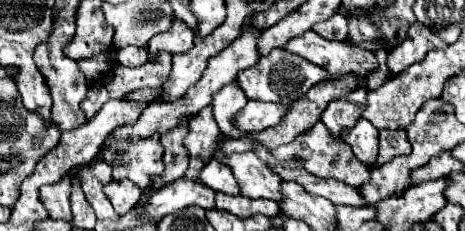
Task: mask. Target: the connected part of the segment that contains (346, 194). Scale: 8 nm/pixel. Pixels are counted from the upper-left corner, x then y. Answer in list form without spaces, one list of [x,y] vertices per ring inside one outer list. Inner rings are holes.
[[[269,163],[269,167],[275,173],[279,173],[283,179],[297,179],[297,183],[303,185],[311,195],[325,197],[333,205],[353,205],[353,207],[367,205],[367,201],[365,201],[365,197],[361,195],[359,189],[347,187],[345,183],[339,183],[335,179],[319,179],[319,177],[307,173],[305,169],[291,171],[291,169],[285,169],[285,167],[277,165],[277,163]]]

